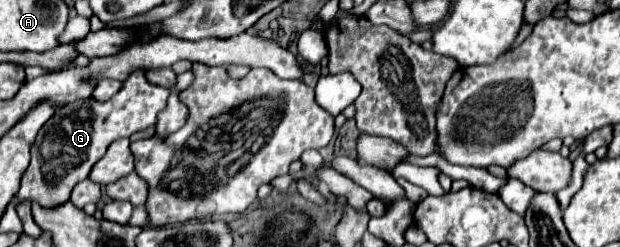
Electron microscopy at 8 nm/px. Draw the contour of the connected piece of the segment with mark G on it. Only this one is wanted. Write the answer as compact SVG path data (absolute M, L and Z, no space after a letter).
M136 69L126 79L122 89L114 97L110 97L110 101L94 101L92 97L88 97L88 99L78 99L78 101L68 103L66 107L58 109L50 117L50 121L46 121L44 127L38 131L36 143L32 145L32 161L22 177L22 185L20 185L16 199L18 201L38 201L42 207L54 207L54 205L66 203L70 199L72 187L88 177L92 165L106 153L106 149L112 141L116 141L120 137L130 137L132 133L148 129L148 127L156 127L158 113L166 109L168 97L170 97L168 89L150 85L150 81L146 81L146 71Z

